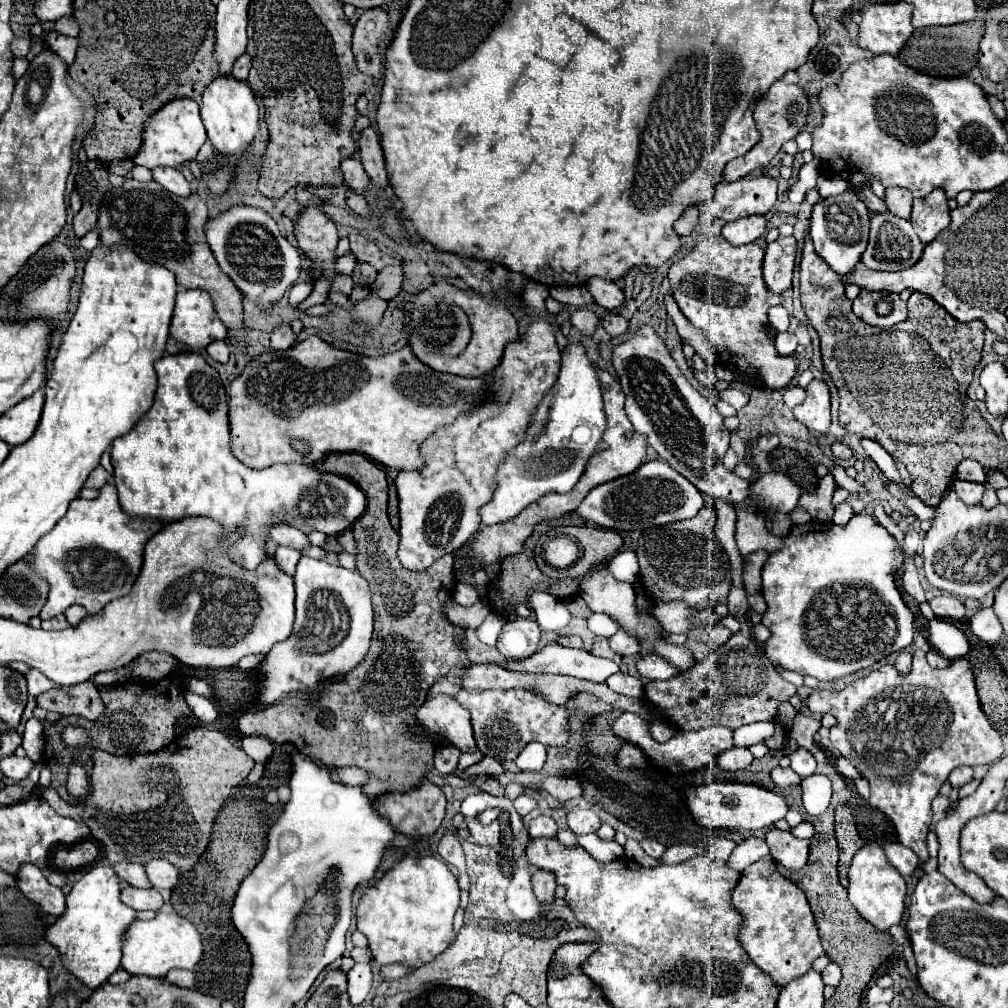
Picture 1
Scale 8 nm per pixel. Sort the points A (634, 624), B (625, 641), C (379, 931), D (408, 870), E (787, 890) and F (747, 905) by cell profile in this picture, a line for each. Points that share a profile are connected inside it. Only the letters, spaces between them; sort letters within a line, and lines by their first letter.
A
B
C D
E F

